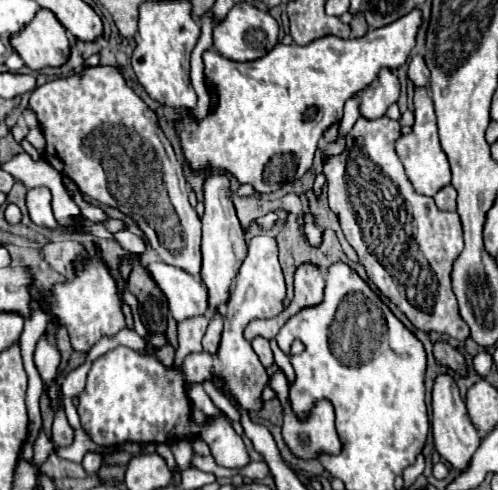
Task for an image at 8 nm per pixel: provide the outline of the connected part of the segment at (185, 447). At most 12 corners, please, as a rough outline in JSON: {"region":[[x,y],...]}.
{"region":[[188,440],[172,446],[176,464],[188,468],[194,450]]}

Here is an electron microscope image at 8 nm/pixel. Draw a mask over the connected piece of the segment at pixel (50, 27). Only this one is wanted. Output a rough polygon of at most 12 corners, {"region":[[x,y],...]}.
{"region":[[40,10],[12,48],[30,70],[70,58],[68,32]]}

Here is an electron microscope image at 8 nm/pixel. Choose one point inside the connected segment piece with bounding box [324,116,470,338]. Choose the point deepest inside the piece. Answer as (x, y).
(397, 234)

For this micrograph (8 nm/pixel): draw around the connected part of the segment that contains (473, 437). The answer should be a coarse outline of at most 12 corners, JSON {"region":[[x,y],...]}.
{"region":[[450,374],[432,392],[436,450],[456,472],[482,438]]}

